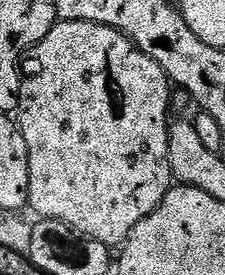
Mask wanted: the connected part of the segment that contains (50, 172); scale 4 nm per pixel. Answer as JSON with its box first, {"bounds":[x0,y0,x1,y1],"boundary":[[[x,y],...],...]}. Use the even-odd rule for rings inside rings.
{"bounds":[16,21,172,248],"boundary":[[[59,21],[54,28],[33,48],[32,55],[38,58],[38,68],[31,75],[27,74],[22,80],[22,87],[18,91],[18,105],[16,108],[16,122],[18,130],[22,132],[24,141],[28,145],[28,169],[30,180],[28,181],[29,210],[35,211],[35,216],[44,219],[55,219],[72,230],[86,235],[89,239],[100,241],[106,247],[117,248],[125,243],[132,233],[132,229],[148,213],[152,213],[164,201],[164,197],[170,192],[172,176],[168,165],[168,133],[172,122],[172,84],[170,78],[152,61],[152,57],[146,54],[133,43],[126,35],[122,35],[116,29],[105,27],[99,23],[71,23]]]}

